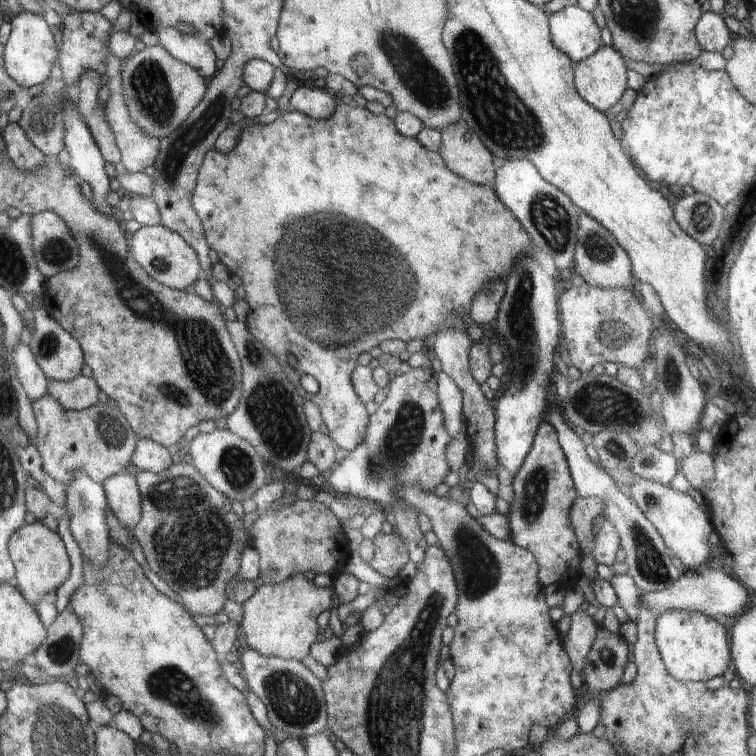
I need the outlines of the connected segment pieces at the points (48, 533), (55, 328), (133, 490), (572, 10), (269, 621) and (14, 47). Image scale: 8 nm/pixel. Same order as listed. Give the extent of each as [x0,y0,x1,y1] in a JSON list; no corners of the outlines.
[[11,520,72,606],[31,309,87,381],[103,468,140,530],[551,4,602,64],[239,572,340,662],[2,10,61,89]]

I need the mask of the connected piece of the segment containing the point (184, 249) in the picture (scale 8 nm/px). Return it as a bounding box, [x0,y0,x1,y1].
[132,225,200,291]

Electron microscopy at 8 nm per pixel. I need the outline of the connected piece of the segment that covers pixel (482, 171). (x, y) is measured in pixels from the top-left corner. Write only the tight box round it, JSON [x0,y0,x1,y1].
[438,120,497,187]

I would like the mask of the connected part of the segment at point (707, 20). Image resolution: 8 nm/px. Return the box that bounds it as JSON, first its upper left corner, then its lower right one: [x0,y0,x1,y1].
[698,11,734,53]

